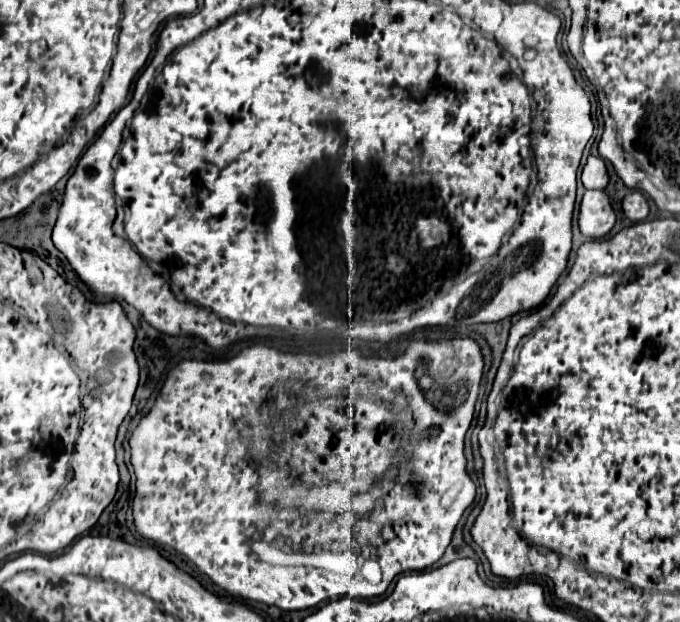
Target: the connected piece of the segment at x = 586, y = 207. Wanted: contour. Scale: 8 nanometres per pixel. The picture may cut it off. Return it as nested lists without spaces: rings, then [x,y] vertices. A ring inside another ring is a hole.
[[[586,190],[580,204],[578,226],[588,238],[604,238],[616,224],[610,198],[604,190]]]

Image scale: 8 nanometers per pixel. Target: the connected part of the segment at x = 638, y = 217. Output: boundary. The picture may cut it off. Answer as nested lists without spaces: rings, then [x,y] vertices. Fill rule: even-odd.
[[[630,192],[622,200],[622,210],[624,216],[632,222],[642,222],[648,216],[648,202],[640,192]]]

